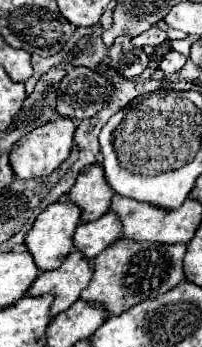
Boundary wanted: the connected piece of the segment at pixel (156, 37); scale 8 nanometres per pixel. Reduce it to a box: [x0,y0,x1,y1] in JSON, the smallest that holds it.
[132,26,168,48]

